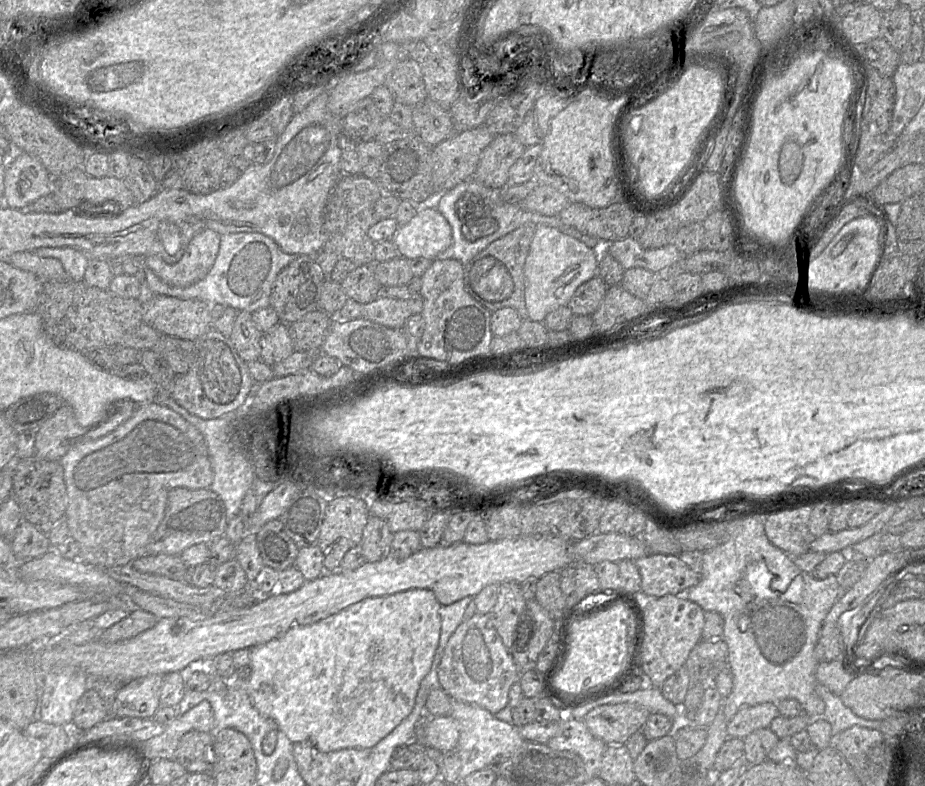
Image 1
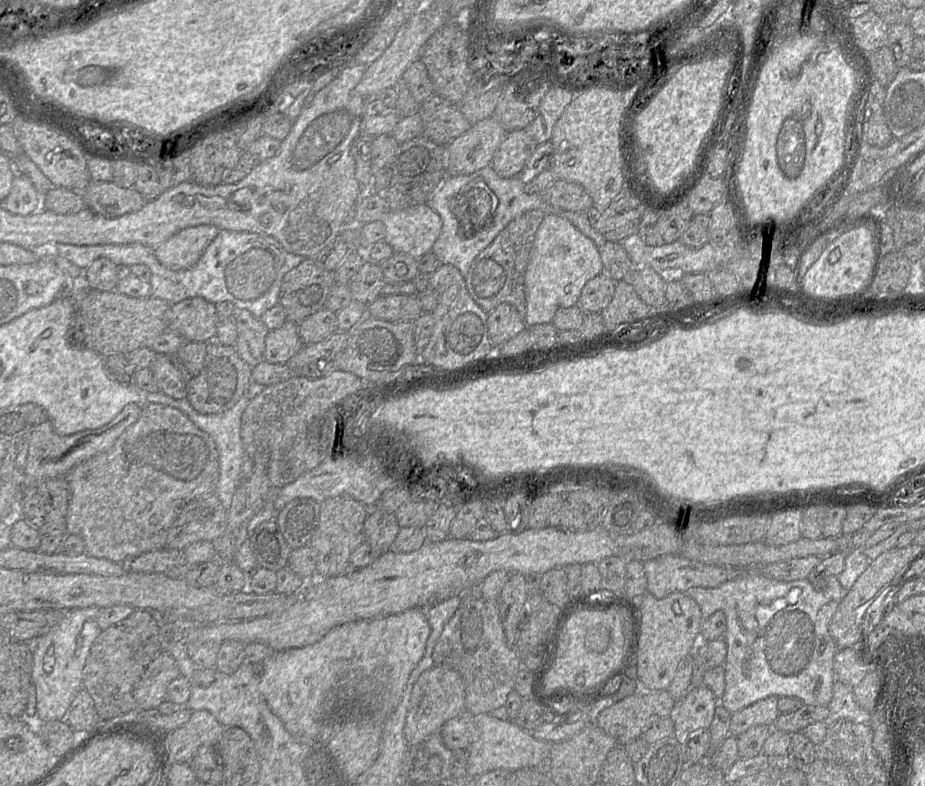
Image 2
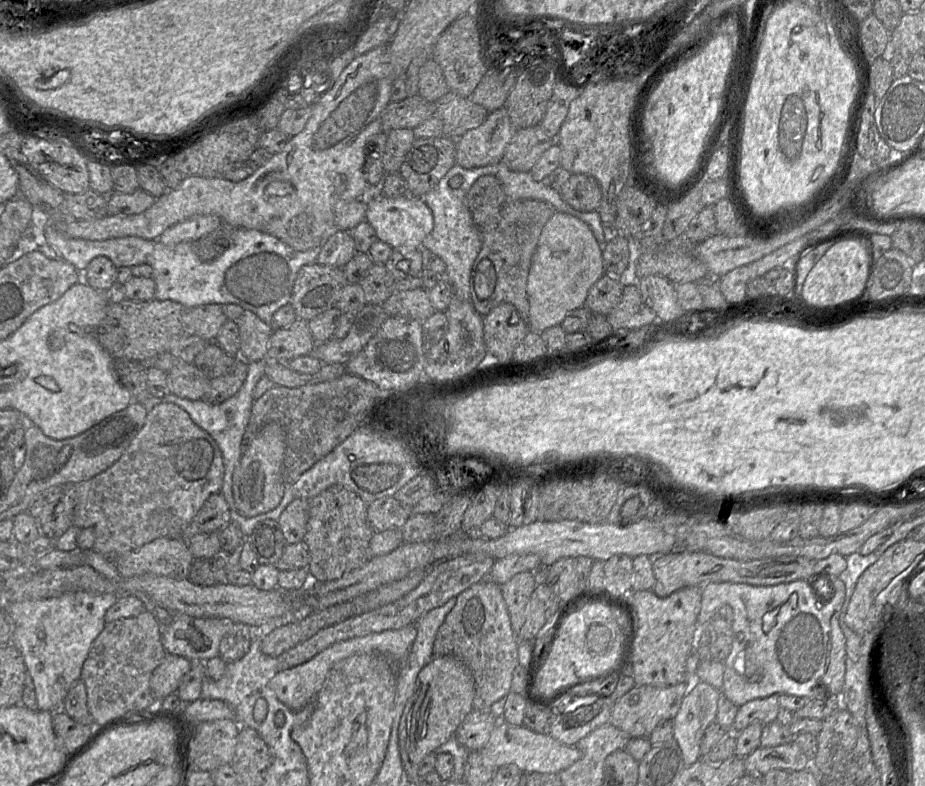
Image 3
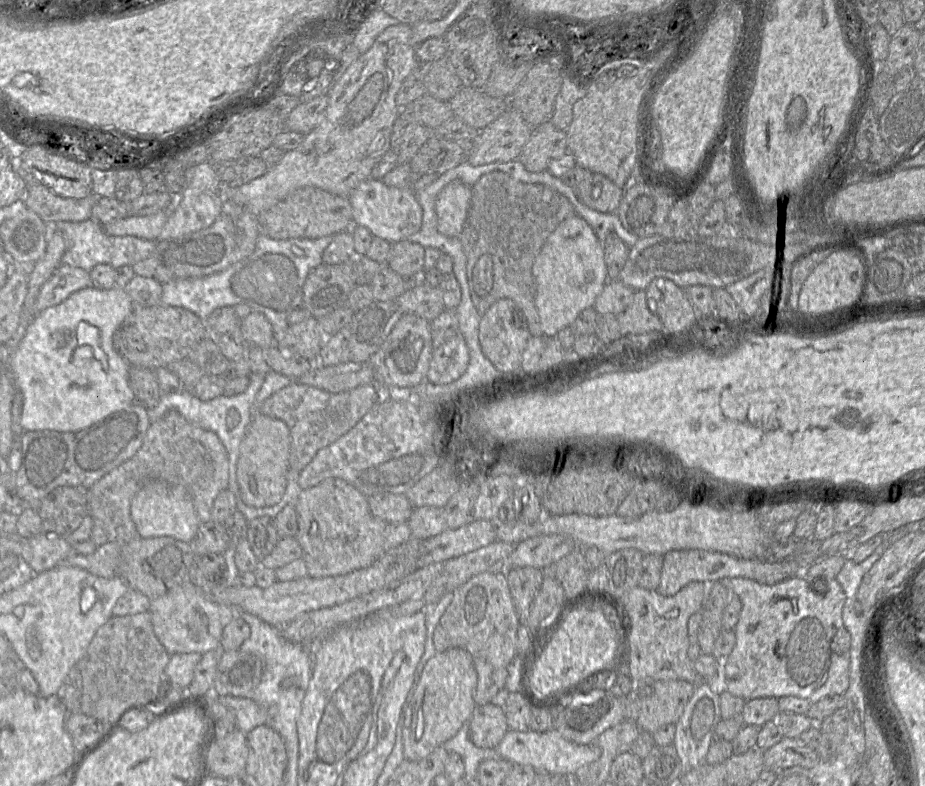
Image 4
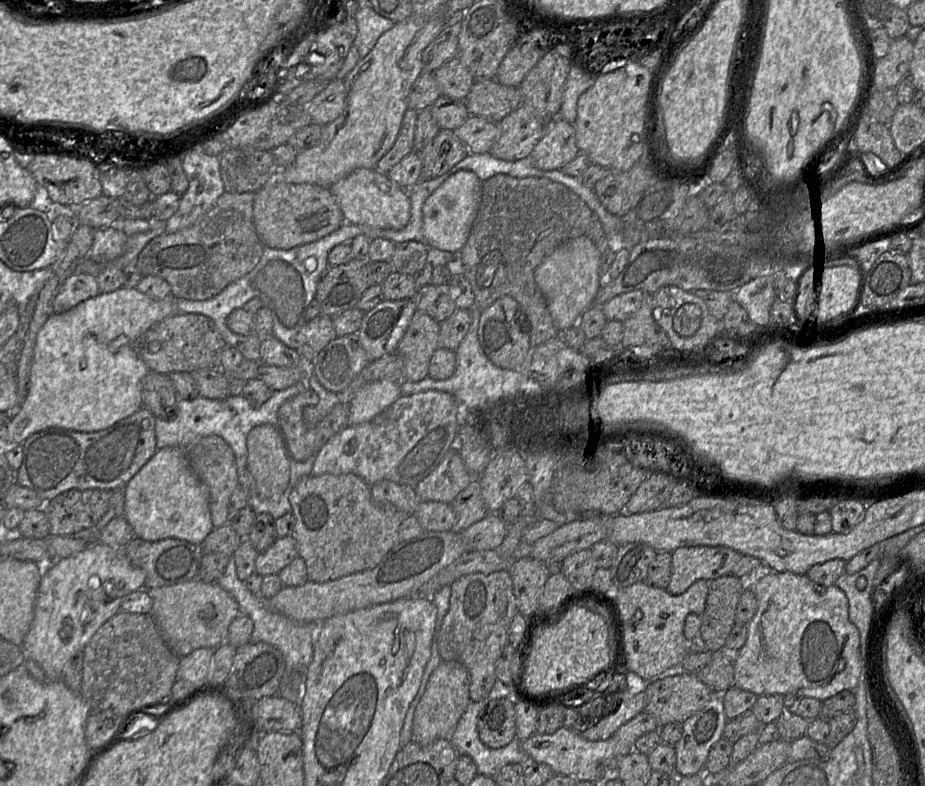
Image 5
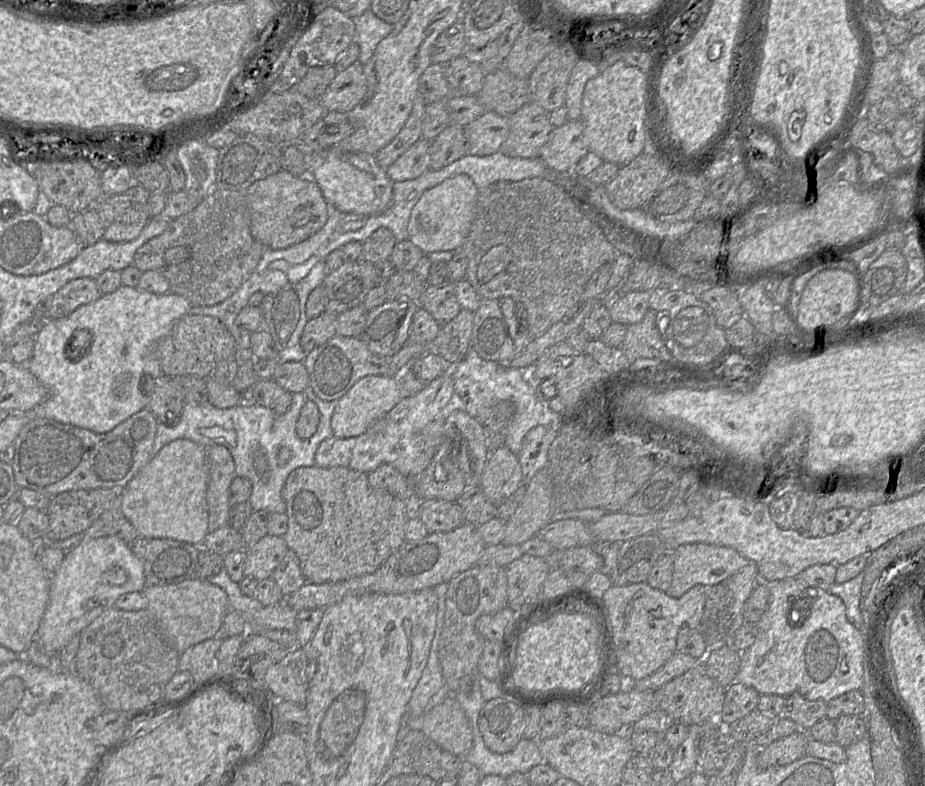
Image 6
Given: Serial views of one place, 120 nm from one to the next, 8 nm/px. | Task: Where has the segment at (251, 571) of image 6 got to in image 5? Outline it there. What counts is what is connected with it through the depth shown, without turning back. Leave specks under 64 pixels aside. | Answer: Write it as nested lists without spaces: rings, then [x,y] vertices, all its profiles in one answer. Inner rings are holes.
[[[292,536],[278,537],[264,552],[259,553],[255,561],[255,572],[261,576],[279,574],[297,556],[297,544]]]

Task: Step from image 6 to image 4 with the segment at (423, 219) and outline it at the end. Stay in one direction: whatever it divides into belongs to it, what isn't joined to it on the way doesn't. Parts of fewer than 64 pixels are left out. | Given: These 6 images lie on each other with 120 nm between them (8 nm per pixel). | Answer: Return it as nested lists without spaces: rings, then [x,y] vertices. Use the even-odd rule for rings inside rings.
[[[459,180],[451,181],[435,202],[437,229],[447,237],[459,237],[467,218],[472,188]]]

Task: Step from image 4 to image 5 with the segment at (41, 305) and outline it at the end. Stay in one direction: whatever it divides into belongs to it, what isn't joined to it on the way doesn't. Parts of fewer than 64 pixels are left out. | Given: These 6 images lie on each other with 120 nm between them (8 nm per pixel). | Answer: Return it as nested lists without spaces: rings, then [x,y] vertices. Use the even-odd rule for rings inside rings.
[[[72,274],[64,281],[52,302],[53,313],[64,313],[99,293],[96,276]]]

